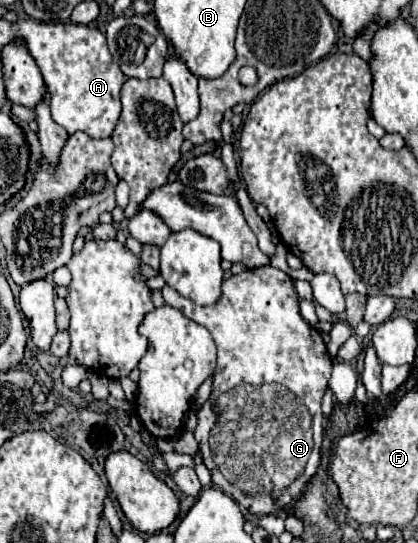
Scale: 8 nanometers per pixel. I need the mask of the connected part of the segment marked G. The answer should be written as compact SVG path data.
M268 264L230 276L222 284L222 296L214 306L198 306L170 286L162 288L162 296L168 306L178 308L186 318L204 326L218 346L212 394L198 410L198 426L194 430L194 438L200 446L202 460L212 474L214 486L224 494L230 494L250 514L276 514L302 494L320 466L324 432L320 402L332 372L332 358L320 332L300 316L292 278Z

